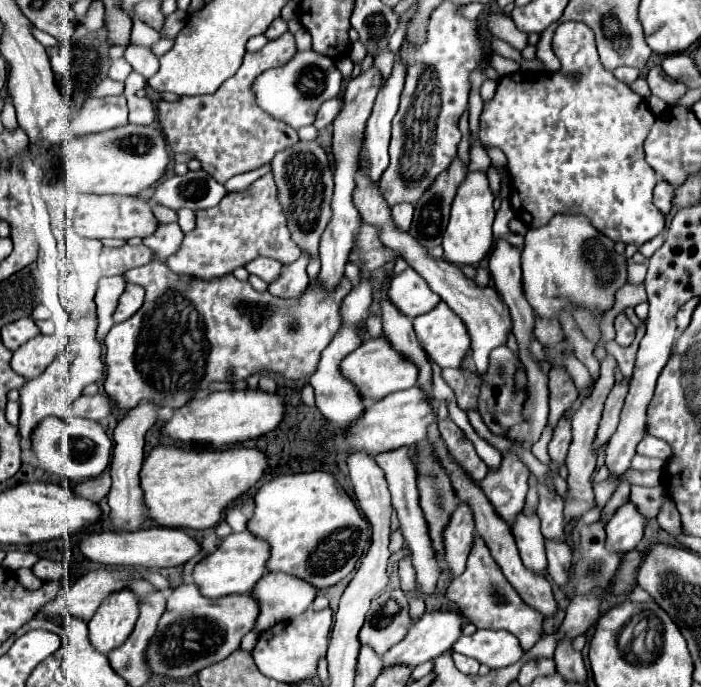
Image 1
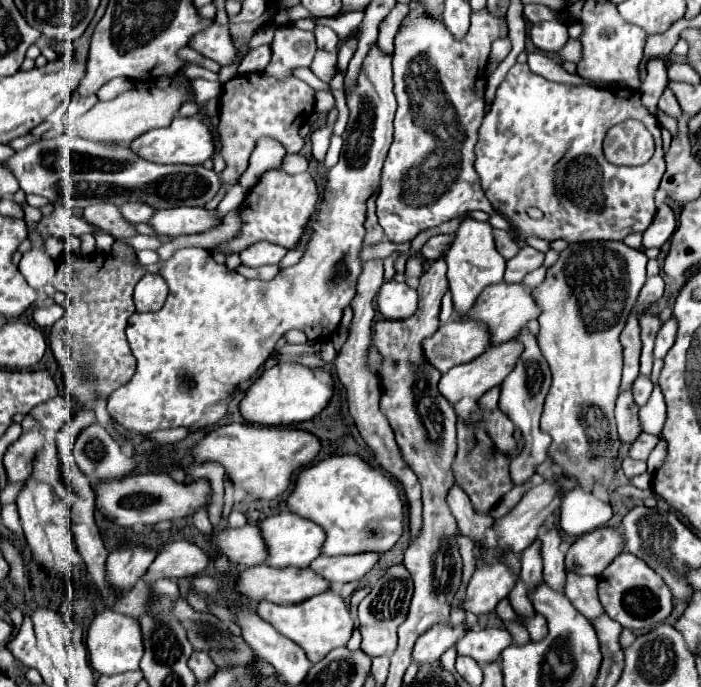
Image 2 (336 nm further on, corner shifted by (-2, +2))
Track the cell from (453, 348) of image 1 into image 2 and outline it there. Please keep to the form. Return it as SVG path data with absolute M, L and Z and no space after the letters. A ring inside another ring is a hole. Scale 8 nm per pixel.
M499 282L499 284L487 286L485 292L481 292L477 304L473 306L473 312L469 312L465 318L483 320L491 330L491 344L501 344L515 338L527 326L527 322L537 318L539 314L541 314L541 308L535 304L529 288L525 288L523 284Z

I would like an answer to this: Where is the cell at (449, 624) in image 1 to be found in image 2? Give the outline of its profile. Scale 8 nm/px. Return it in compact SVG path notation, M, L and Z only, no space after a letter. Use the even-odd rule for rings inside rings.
M501 562L477 568L473 578L469 580L463 606L475 616L487 614L495 610L497 602L503 600L515 584L517 576L513 576L513 572L509 572L509 568L505 568L505 564Z

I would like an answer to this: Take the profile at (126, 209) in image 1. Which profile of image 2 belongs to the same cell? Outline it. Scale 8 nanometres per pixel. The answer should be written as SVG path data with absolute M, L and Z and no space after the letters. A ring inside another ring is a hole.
M177 206L169 210L157 210L149 222L163 236L181 236L181 234L201 234L221 224L217 210L205 208L187 208Z

